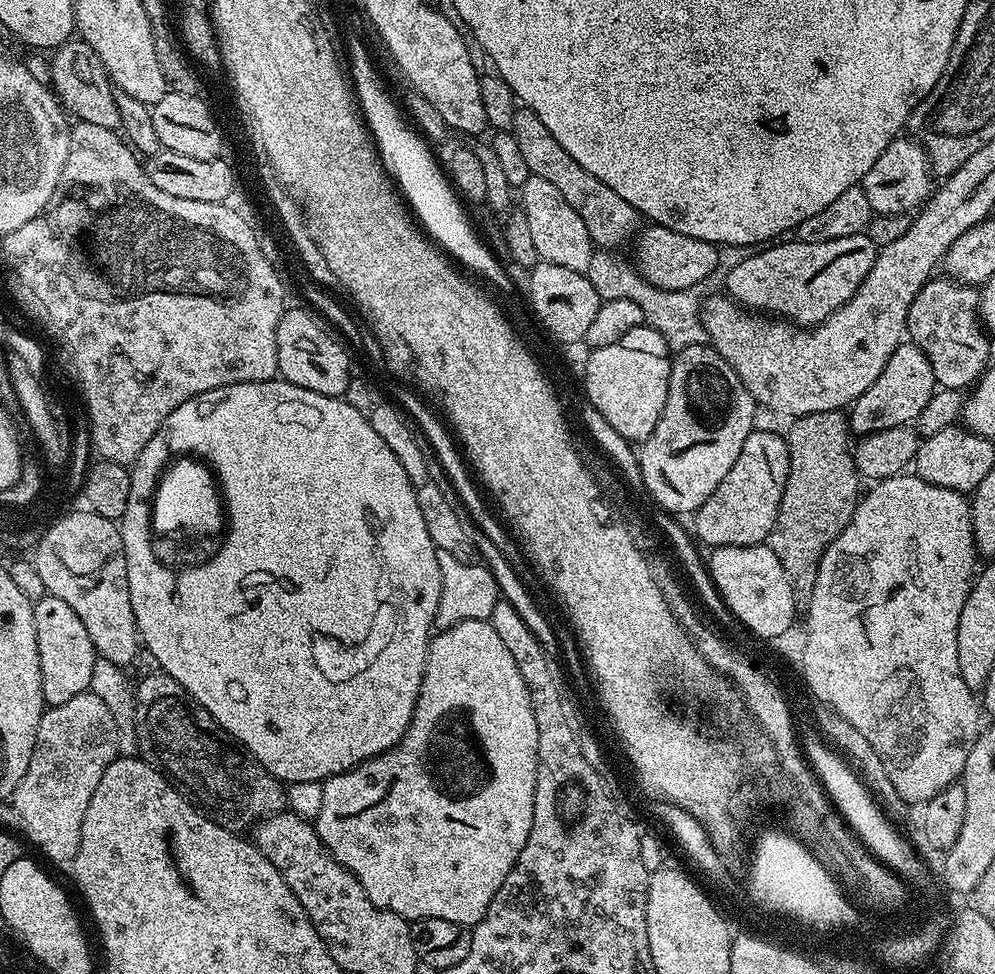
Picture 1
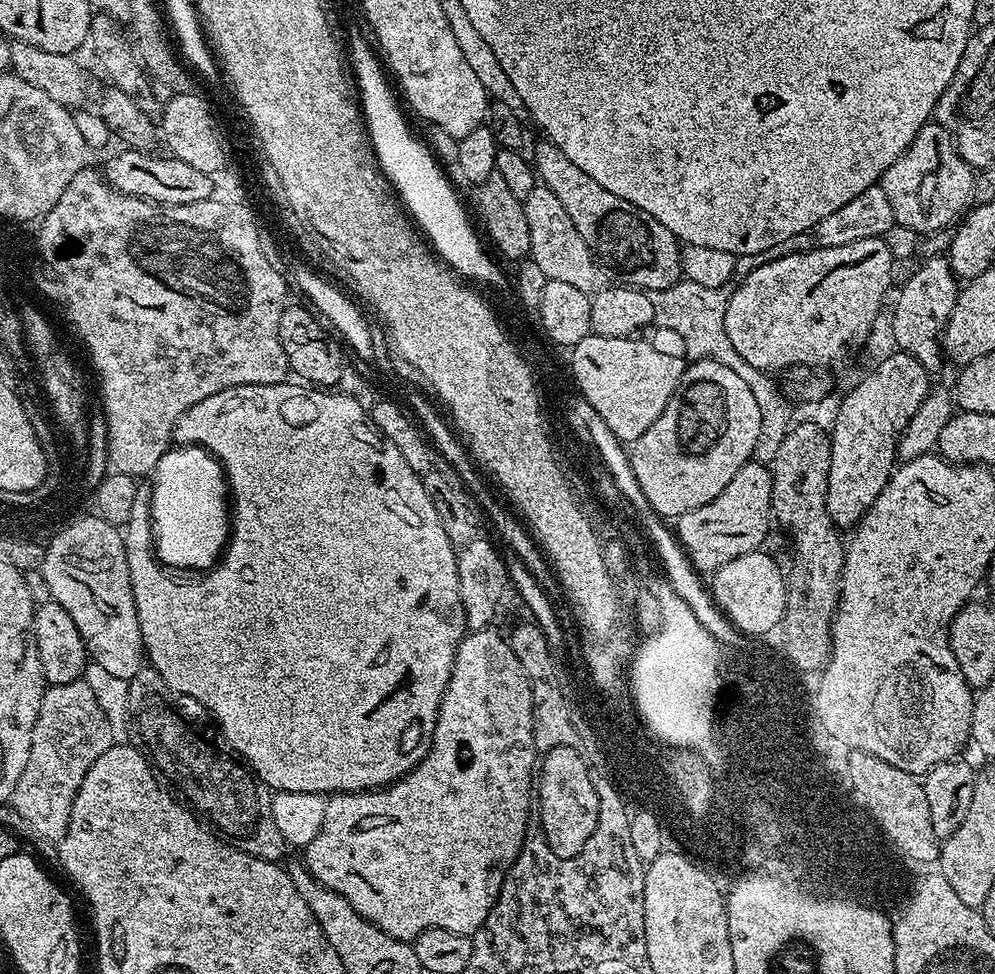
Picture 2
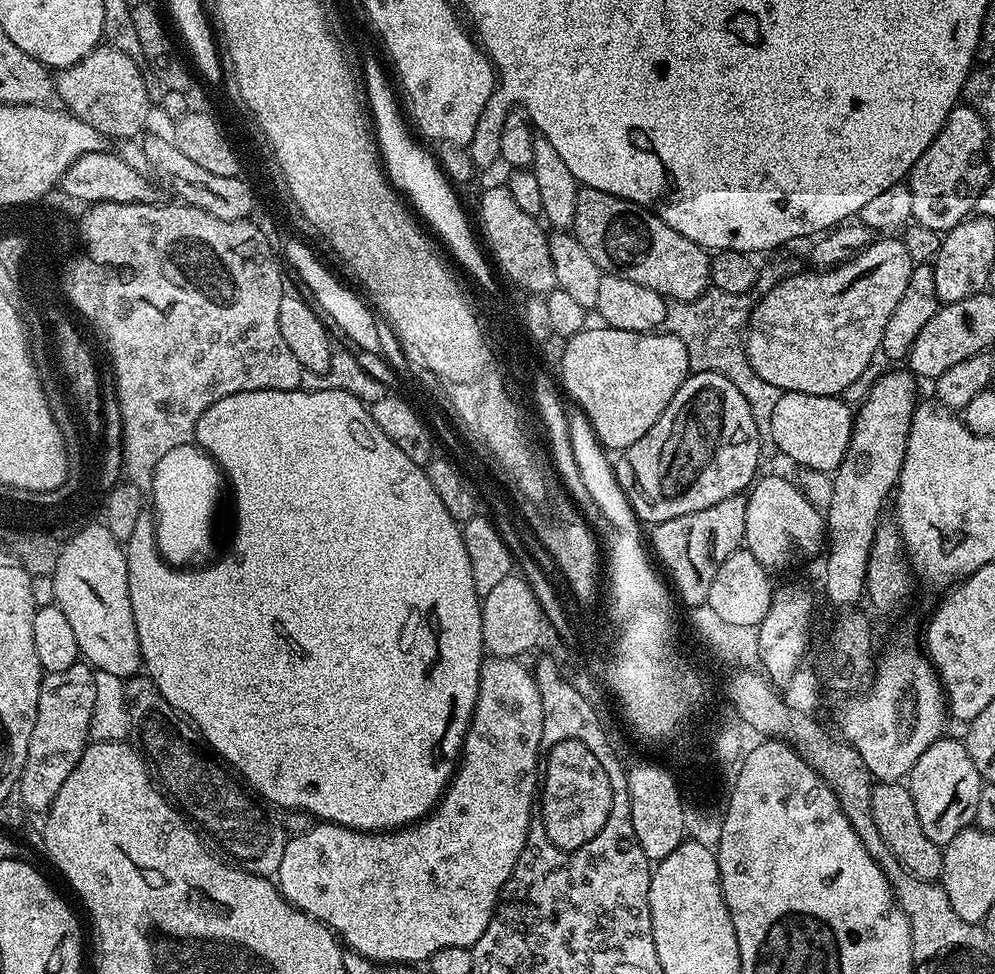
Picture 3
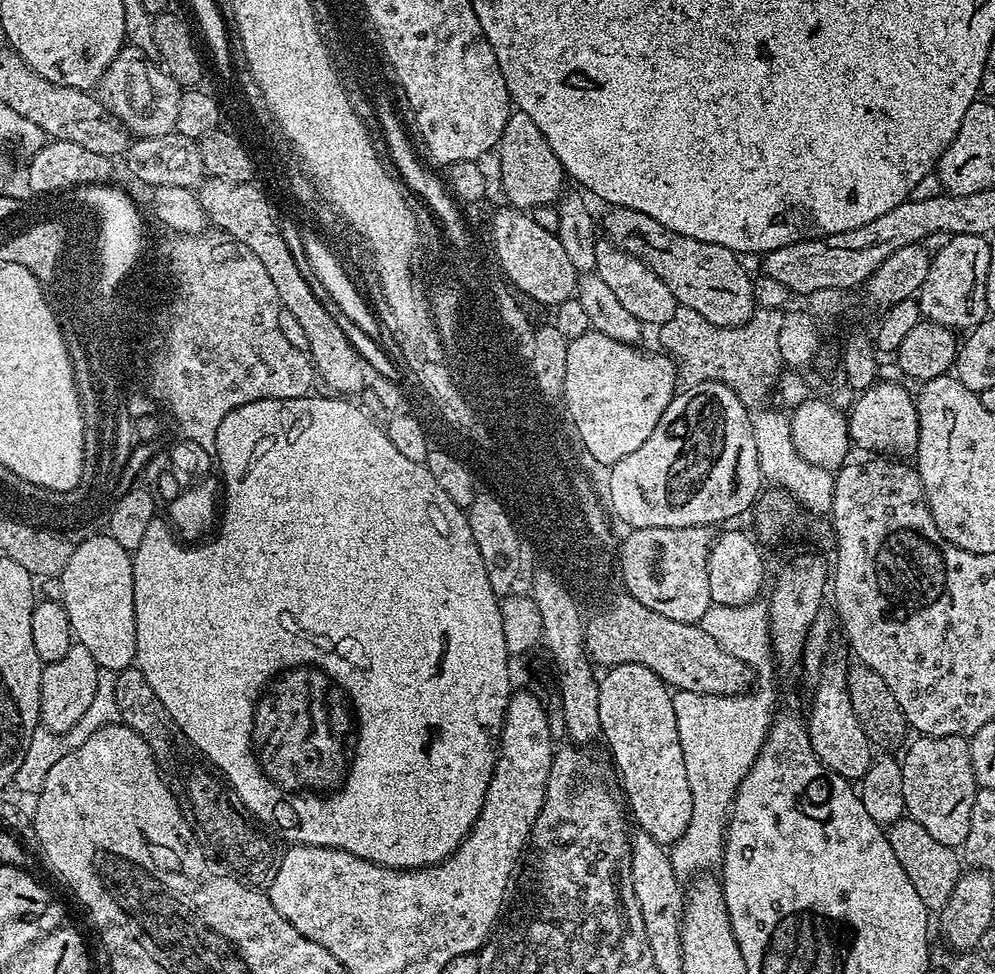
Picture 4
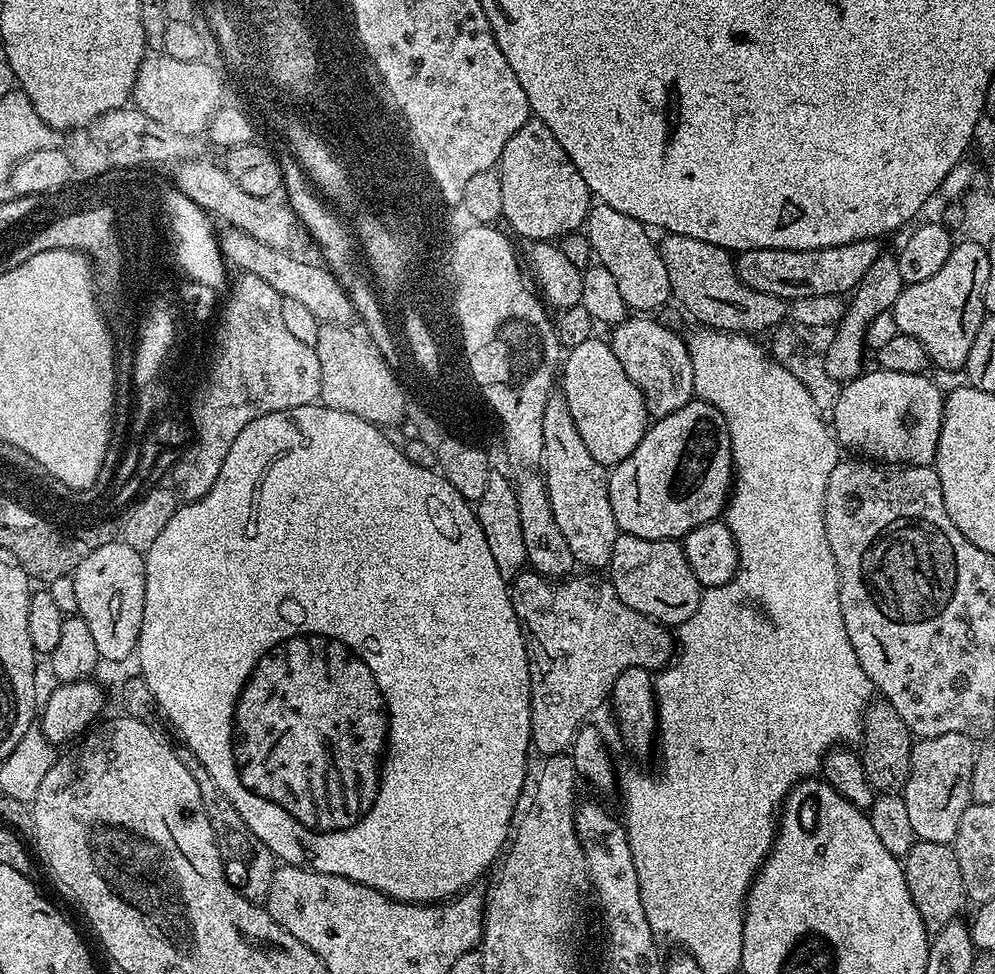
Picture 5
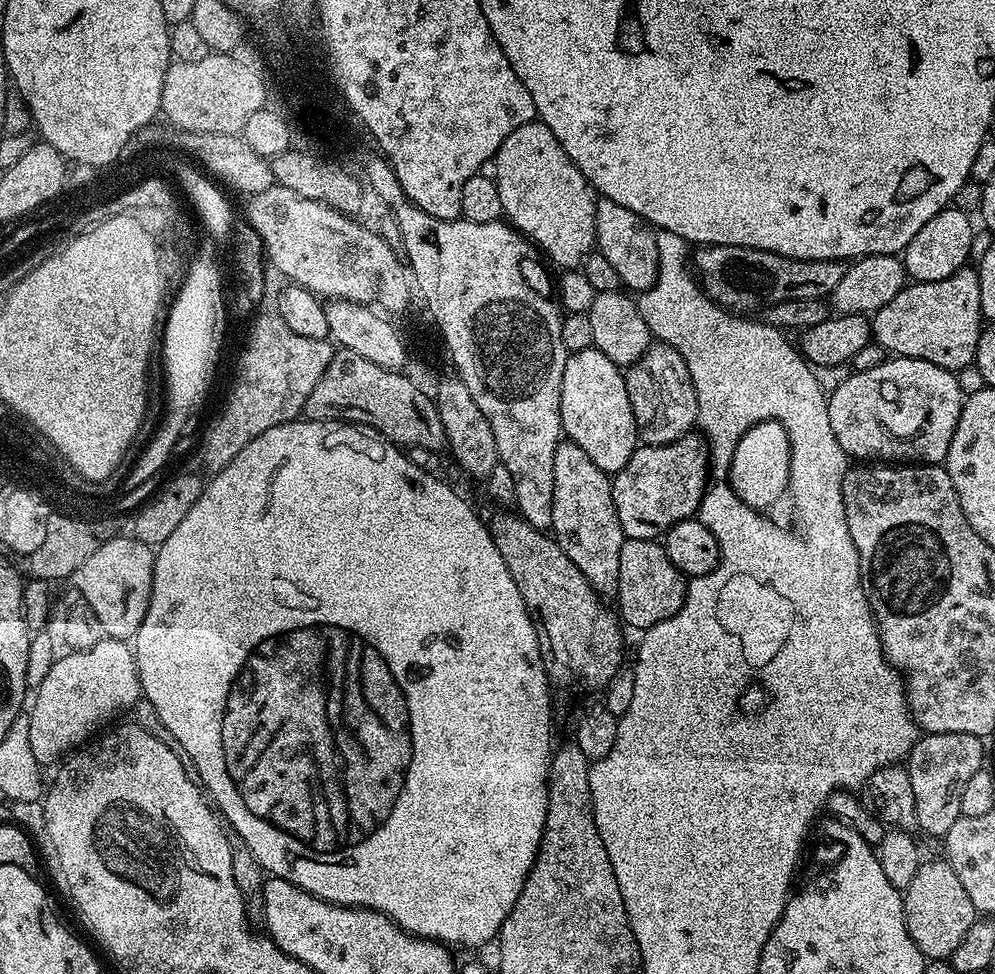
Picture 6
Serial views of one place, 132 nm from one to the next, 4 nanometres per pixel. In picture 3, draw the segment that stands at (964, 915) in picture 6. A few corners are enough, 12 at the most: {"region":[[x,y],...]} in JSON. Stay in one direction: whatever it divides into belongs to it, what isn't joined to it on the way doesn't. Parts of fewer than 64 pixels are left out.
{"region":[[900,782],[872,789],[874,826],[898,863],[939,881],[944,849],[926,838]]}

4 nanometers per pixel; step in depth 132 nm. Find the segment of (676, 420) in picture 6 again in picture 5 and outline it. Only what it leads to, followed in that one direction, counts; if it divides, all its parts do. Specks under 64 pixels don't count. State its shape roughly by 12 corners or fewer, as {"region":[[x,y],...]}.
{"region":[[644,314],[611,329],[648,415],[694,398],[683,335]]}

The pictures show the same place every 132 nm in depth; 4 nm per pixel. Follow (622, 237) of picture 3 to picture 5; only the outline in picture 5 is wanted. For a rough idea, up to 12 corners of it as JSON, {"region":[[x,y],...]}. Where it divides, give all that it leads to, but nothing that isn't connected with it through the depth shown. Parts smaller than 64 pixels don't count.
{"region":[[668,234],[672,296],[719,332],[768,334],[789,301],[738,278],[729,249]]}

